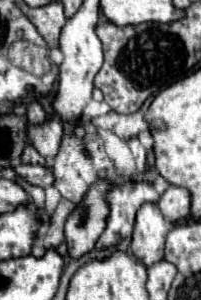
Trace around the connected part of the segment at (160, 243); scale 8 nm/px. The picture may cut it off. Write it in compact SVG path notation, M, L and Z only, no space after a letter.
M155 203L141 205L131 237L133 255L147 267L155 263L155 259L163 259L165 237L177 225L181 225L181 221L167 221Z

